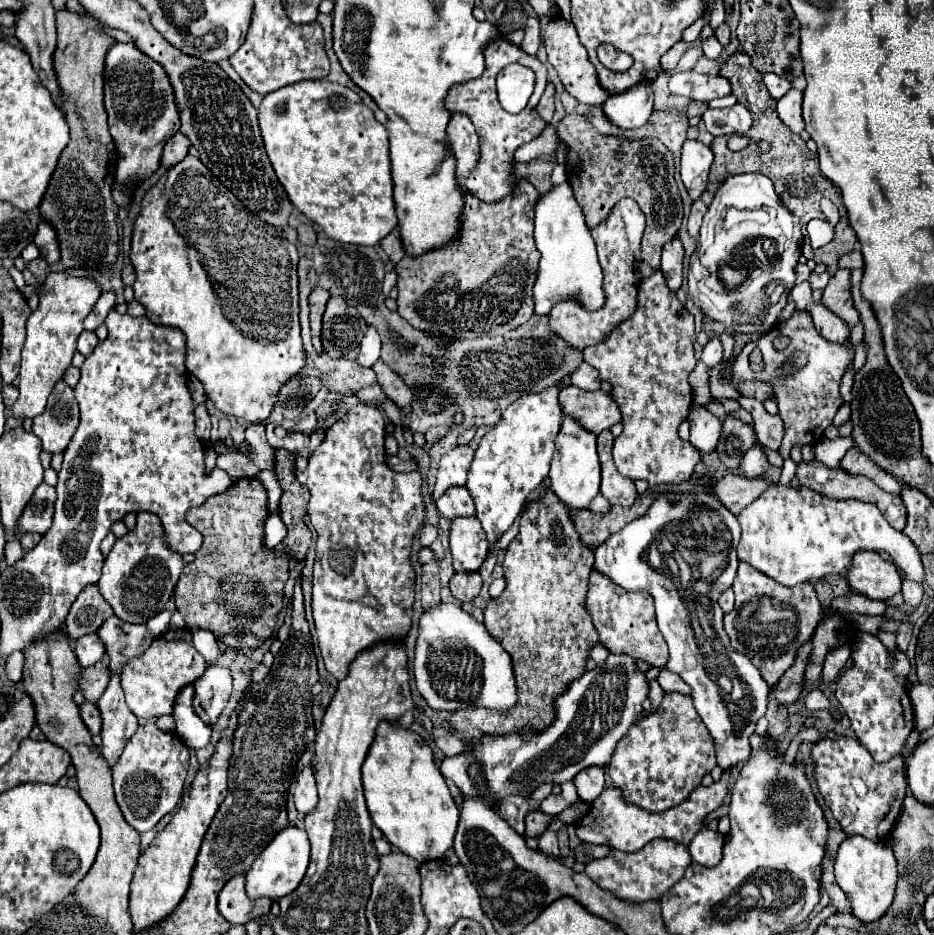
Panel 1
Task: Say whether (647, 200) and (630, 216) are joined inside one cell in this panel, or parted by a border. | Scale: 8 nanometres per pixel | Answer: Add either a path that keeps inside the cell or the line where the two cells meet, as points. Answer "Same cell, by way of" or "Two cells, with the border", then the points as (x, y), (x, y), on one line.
Two cells, with the border (593, 229), (608, 217), (610, 210), (620, 200), (627, 197), (632, 198), (632, 200), (637, 202), (641, 213), (644, 213), (646, 217), (639, 255)

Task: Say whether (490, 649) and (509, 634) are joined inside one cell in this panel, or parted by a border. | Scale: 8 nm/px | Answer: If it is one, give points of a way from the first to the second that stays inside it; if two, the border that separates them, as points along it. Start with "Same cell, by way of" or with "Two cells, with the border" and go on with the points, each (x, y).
Two cells, with the border (518, 697), (516, 677), (513, 675), (510, 655), (500, 646), (499, 642), (496, 642), (495, 638), (492, 638), (492, 635), (485, 629), (483, 623)

